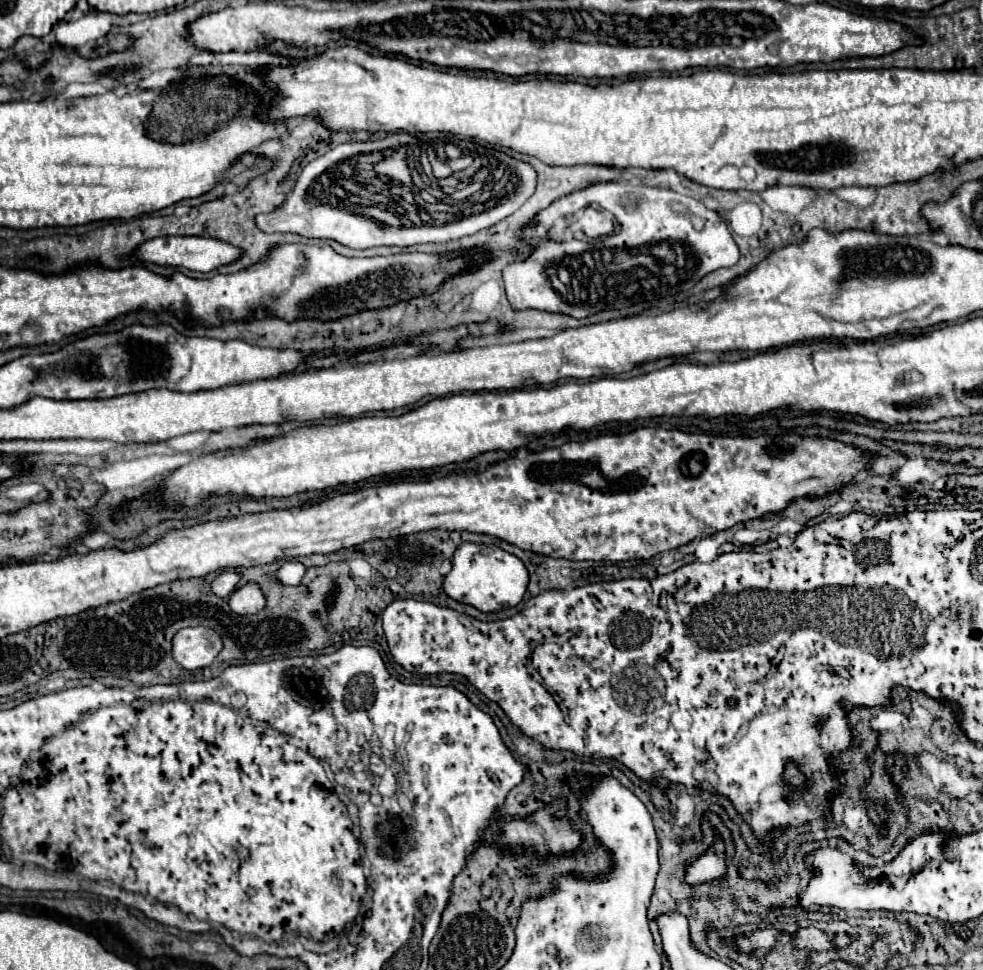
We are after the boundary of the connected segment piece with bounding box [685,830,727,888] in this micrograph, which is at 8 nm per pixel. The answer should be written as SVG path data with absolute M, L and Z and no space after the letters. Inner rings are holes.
M713 830L713 834L715 834L713 844L703 854L699 854L693 862L685 864L685 884L693 888L727 876L723 838L717 830Z

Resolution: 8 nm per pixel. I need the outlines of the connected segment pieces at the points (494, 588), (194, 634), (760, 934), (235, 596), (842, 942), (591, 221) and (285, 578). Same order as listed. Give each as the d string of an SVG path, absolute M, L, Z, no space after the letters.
M463 542L455 550L451 564L453 564L453 568L445 576L443 590L453 600L471 604L481 612L497 612L503 606L517 606L527 590L529 574L527 574L527 568L523 566L523 562L517 556L501 550L495 544L487 546L487 544Z
M183 628L173 636L173 658L187 670L211 666L221 652L221 634L213 628Z
M757 930L757 934L751 934L749 938L739 940L739 950L741 952L755 952L755 954L765 954L773 948L775 942L775 930Z
M247 582L229 596L229 606L237 614L257 614L265 608L265 594L257 582Z
M801 928L797 932L797 946L799 948L813 948L813 950L825 950L831 944L835 946L847 946L851 942L851 938L847 934L839 934L839 936L825 936L821 934L821 930L817 928Z
M589 208L585 210L585 218L583 218L583 224L581 224L583 232L589 236L589 238L601 238L601 236L607 236L613 232L613 224L609 218L601 216L597 210Z
M287 560L283 562L283 566L277 570L277 580L281 584L287 584L287 586L299 586L301 584L301 578L305 576L305 566L301 562L293 562L293 560Z

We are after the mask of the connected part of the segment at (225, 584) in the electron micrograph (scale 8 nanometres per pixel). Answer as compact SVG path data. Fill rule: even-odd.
M225 570L213 580L213 592L221 598L227 598L235 590L237 582L239 582L239 574L233 570Z

